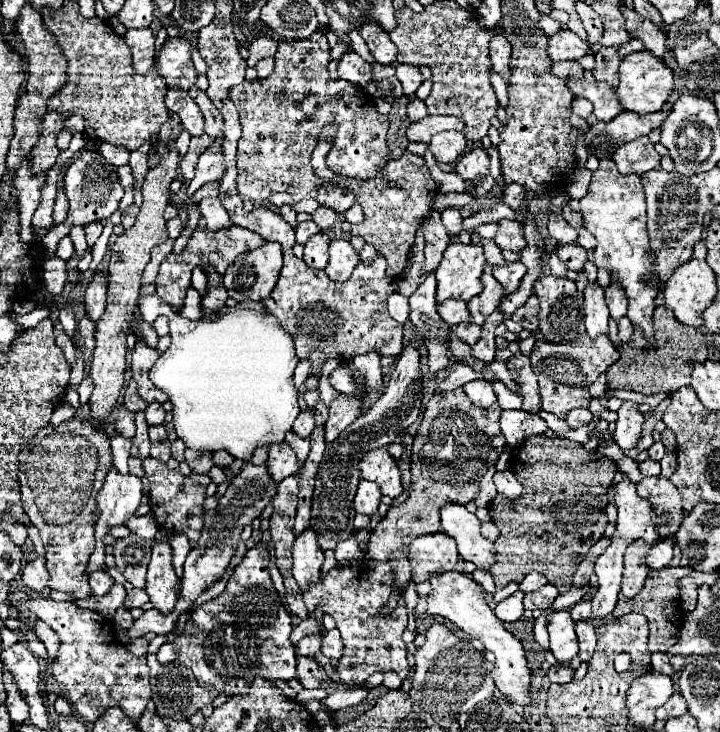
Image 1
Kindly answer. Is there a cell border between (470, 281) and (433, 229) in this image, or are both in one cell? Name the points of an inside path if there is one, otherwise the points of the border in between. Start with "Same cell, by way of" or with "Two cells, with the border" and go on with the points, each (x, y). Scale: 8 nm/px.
Two cells, with the border (435, 272), (440, 261), (443, 259), (446, 247), (451, 242)

